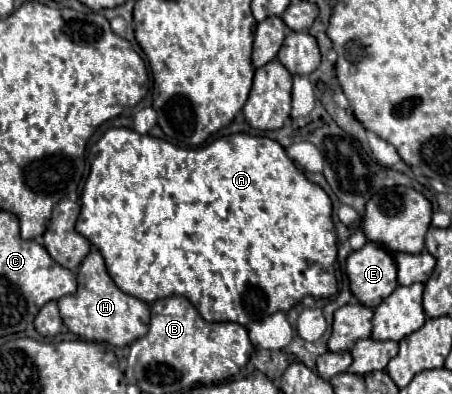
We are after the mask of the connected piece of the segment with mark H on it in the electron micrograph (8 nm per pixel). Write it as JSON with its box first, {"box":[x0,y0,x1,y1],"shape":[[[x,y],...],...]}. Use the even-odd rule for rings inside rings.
{"box":[57,247,149,347],"shape":[[[95,247],[83,259],[79,273],[77,273],[77,281],[79,281],[79,289],[73,295],[65,295],[57,301],[61,319],[71,333],[75,333],[83,339],[89,339],[89,341],[103,341],[103,343],[109,343],[115,347],[131,345],[135,339],[139,339],[139,337],[143,337],[143,333],[147,333],[149,305],[137,297],[123,293],[113,283],[113,279],[107,273],[105,259]]]}

